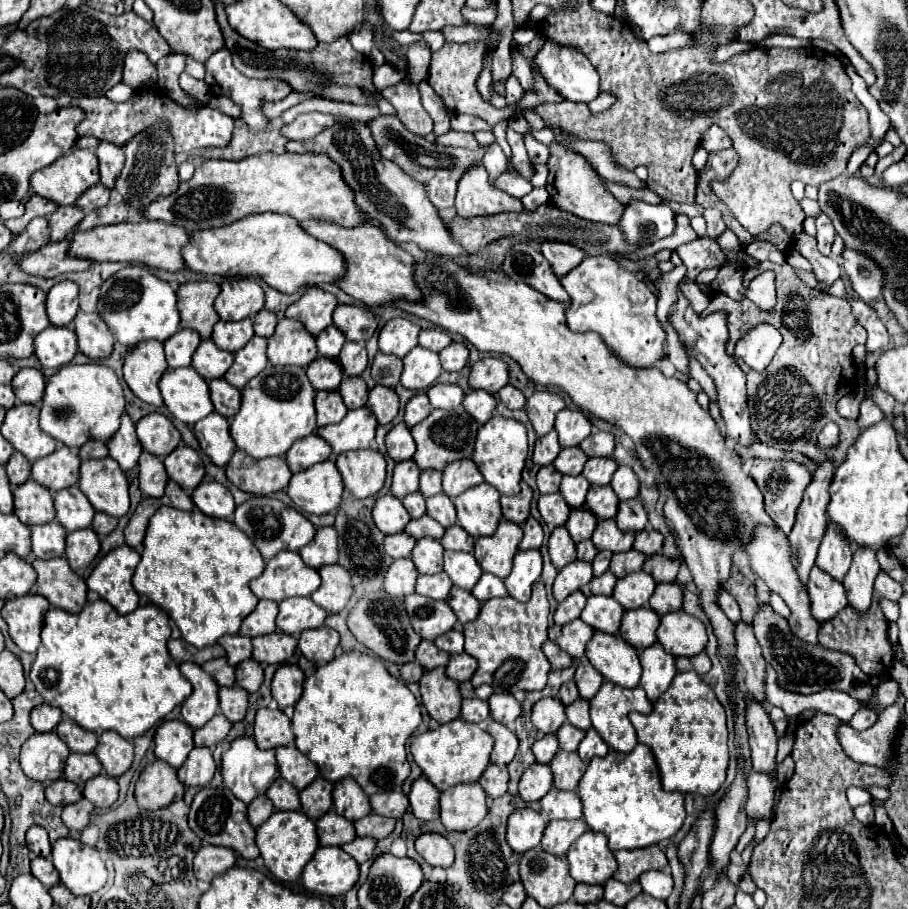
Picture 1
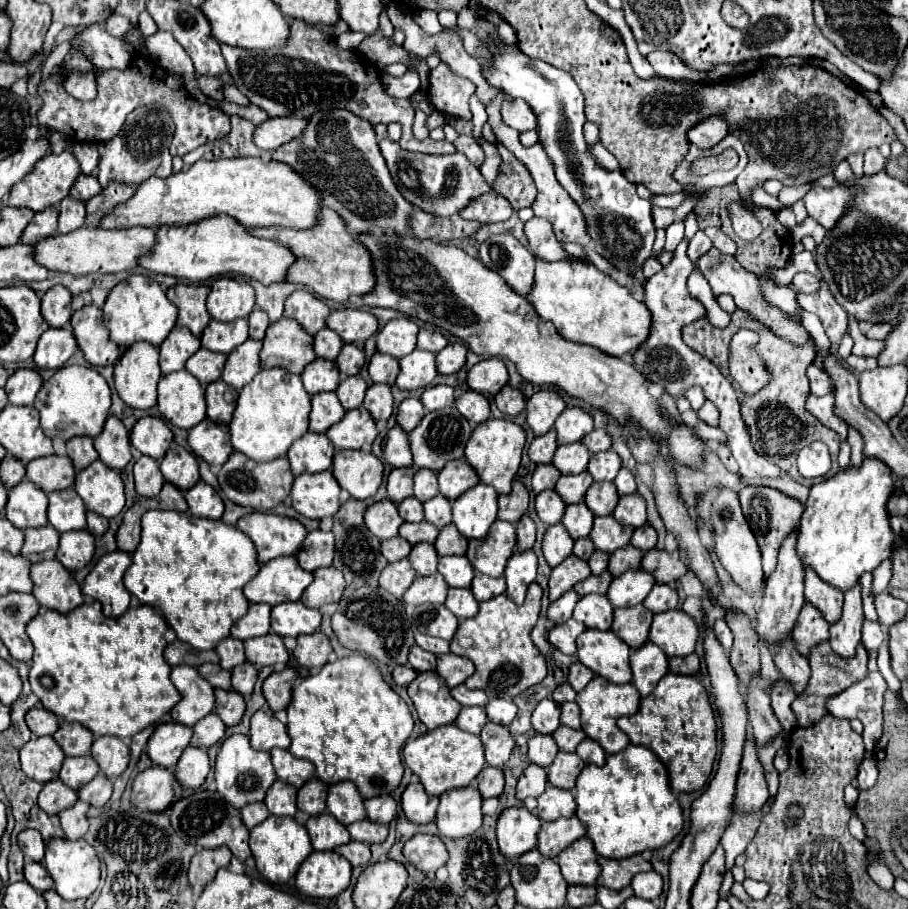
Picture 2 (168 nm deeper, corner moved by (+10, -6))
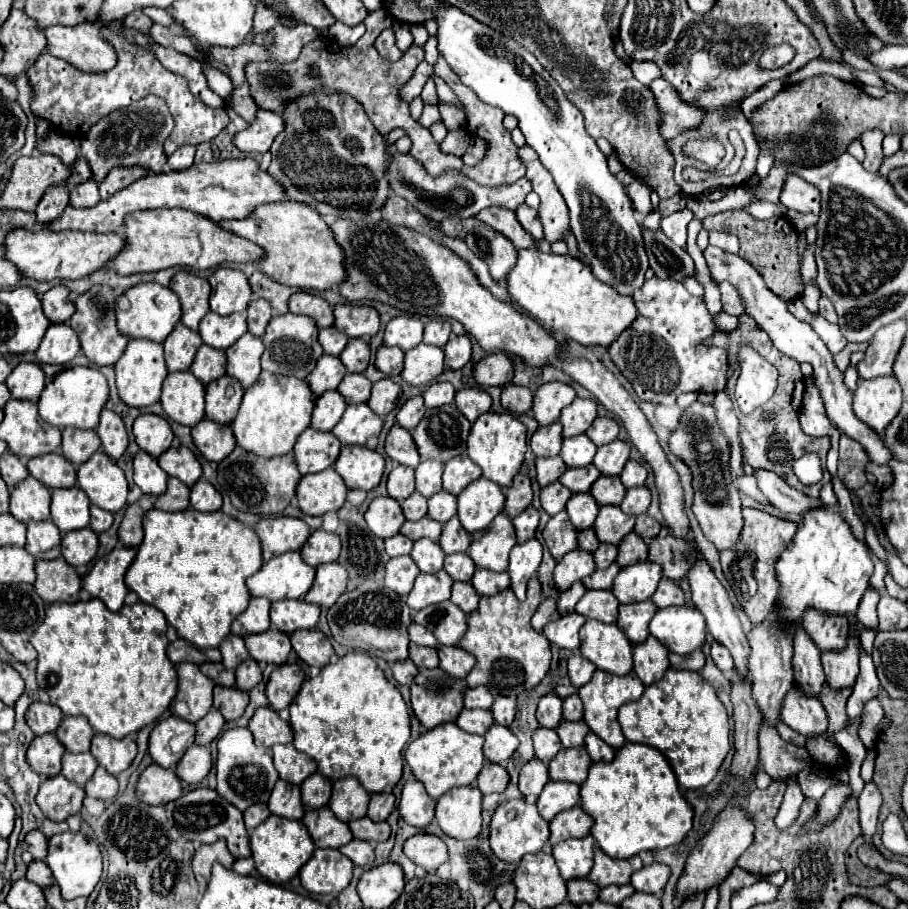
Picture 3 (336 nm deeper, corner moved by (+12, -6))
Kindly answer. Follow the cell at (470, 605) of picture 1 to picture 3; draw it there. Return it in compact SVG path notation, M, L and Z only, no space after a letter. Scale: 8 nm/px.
M454 583L452 585L452 597L450 597L450 601L454 605L458 605L464 613L472 613L478 607L480 595L476 595L472 583Z

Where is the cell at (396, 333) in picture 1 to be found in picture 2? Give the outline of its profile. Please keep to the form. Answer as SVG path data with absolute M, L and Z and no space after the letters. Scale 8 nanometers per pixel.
M410 317L392 319L386 327L376 335L376 345L380 353L388 353L396 359L412 353L416 349L416 335L420 327Z

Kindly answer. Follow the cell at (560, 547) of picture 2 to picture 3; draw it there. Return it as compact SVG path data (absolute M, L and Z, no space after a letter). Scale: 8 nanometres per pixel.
M564 511L550 517L542 535L544 535L544 541L546 541L554 559L560 559L562 555L566 555L568 551L578 547L576 531L572 529L572 523L568 521L568 515Z

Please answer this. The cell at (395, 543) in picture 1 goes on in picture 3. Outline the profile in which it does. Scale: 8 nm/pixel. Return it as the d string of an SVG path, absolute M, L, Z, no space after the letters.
M394 535L390 539L386 539L386 553L390 557L400 557L400 555L408 555L412 551L412 541L404 535Z

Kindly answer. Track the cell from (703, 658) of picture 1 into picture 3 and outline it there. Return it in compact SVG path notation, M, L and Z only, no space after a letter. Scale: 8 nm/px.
M700 649L692 651L692 655L670 653L670 667L686 669L686 671L700 671L704 667L704 655L702 655Z

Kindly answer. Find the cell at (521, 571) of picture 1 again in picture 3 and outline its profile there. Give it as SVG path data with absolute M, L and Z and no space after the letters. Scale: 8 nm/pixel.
M538 539L514 545L514 549L510 551L510 567L508 567L508 575L512 581L510 589L514 591L518 601L526 599L526 583L536 573L540 561L542 561L542 545L538 543Z

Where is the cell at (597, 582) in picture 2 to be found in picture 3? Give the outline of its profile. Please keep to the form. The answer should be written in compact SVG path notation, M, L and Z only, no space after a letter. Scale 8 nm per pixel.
M612 563L604 571L596 569L592 575L588 575L586 579L582 579L582 583L584 583L586 589L610 589L614 577L618 575L618 571L620 571L620 567L616 567L616 563Z

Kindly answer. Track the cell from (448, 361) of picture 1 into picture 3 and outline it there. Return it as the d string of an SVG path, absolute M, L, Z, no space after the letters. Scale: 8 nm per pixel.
M466 335L450 337L444 347L444 353L446 353L444 365L448 369L462 369L470 361L470 353L472 353L470 337L466 337Z

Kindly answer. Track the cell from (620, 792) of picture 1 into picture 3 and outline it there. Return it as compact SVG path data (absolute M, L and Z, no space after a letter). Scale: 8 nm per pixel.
M624 743L610 763L592 763L588 779L580 785L582 809L594 819L590 835L596 839L600 849L614 859L630 859L640 851L664 849L680 843L692 829L692 807L678 789L676 775L660 751L642 743Z

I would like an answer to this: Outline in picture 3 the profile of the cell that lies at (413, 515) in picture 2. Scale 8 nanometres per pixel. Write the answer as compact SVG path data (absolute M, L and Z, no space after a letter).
M412 493L410 497L406 497L404 501L400 501L400 507L402 507L402 513L408 521L418 521L426 515L428 511L428 505L426 505L426 497L422 497L420 493Z

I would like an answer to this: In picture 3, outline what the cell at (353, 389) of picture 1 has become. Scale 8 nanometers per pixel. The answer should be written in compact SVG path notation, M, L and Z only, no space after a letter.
M350 373L342 379L338 393L344 397L344 401L348 405L356 405L356 403L366 403L370 399L370 391L372 391L372 383L362 375L362 373Z

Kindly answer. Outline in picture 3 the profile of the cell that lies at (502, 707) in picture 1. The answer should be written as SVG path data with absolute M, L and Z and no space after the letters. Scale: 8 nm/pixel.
M496 697L490 711L498 725L510 727L510 723L514 721L514 715L516 715L516 699L514 697Z

